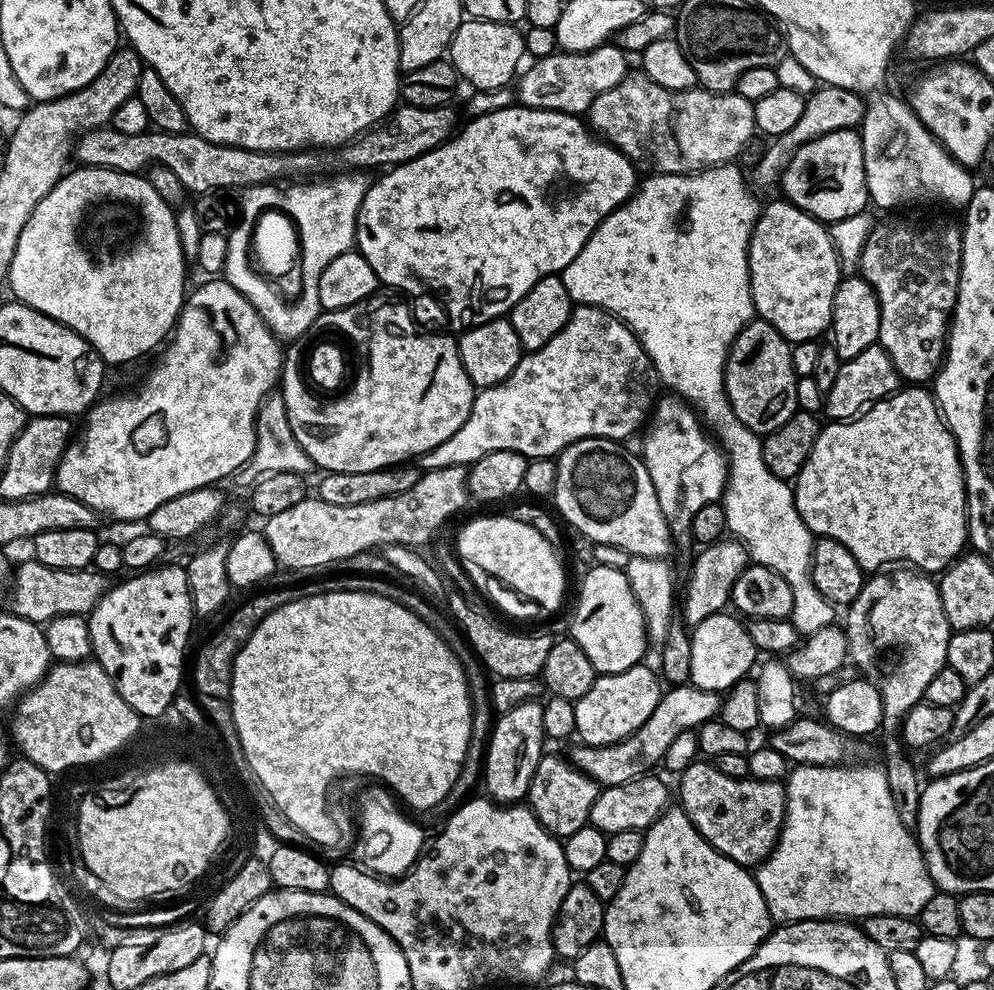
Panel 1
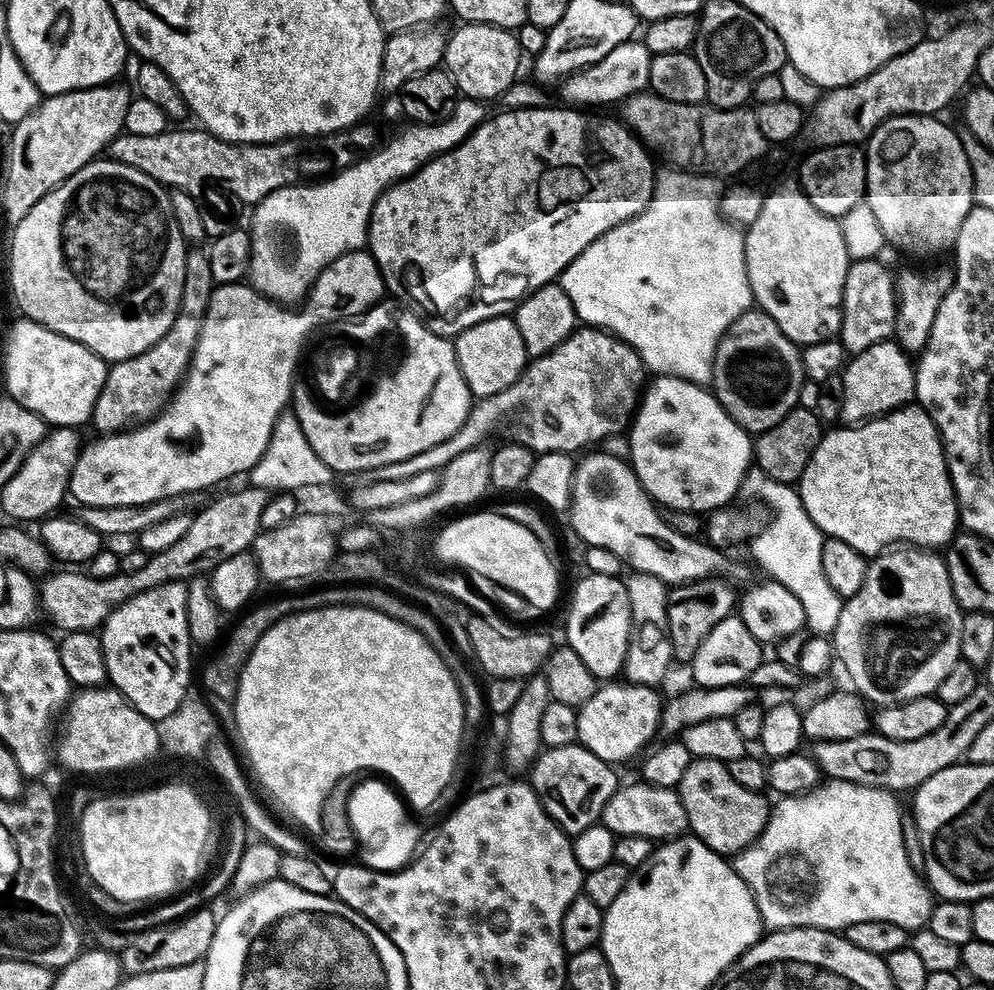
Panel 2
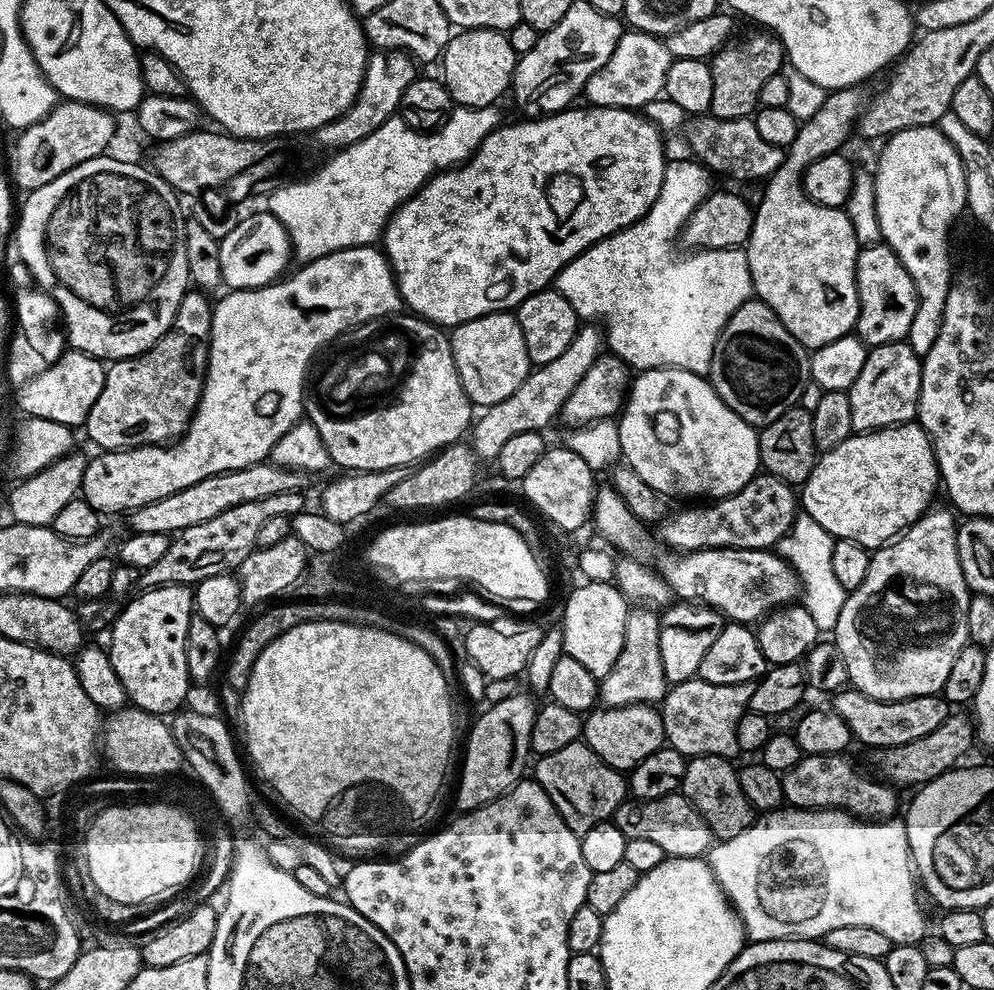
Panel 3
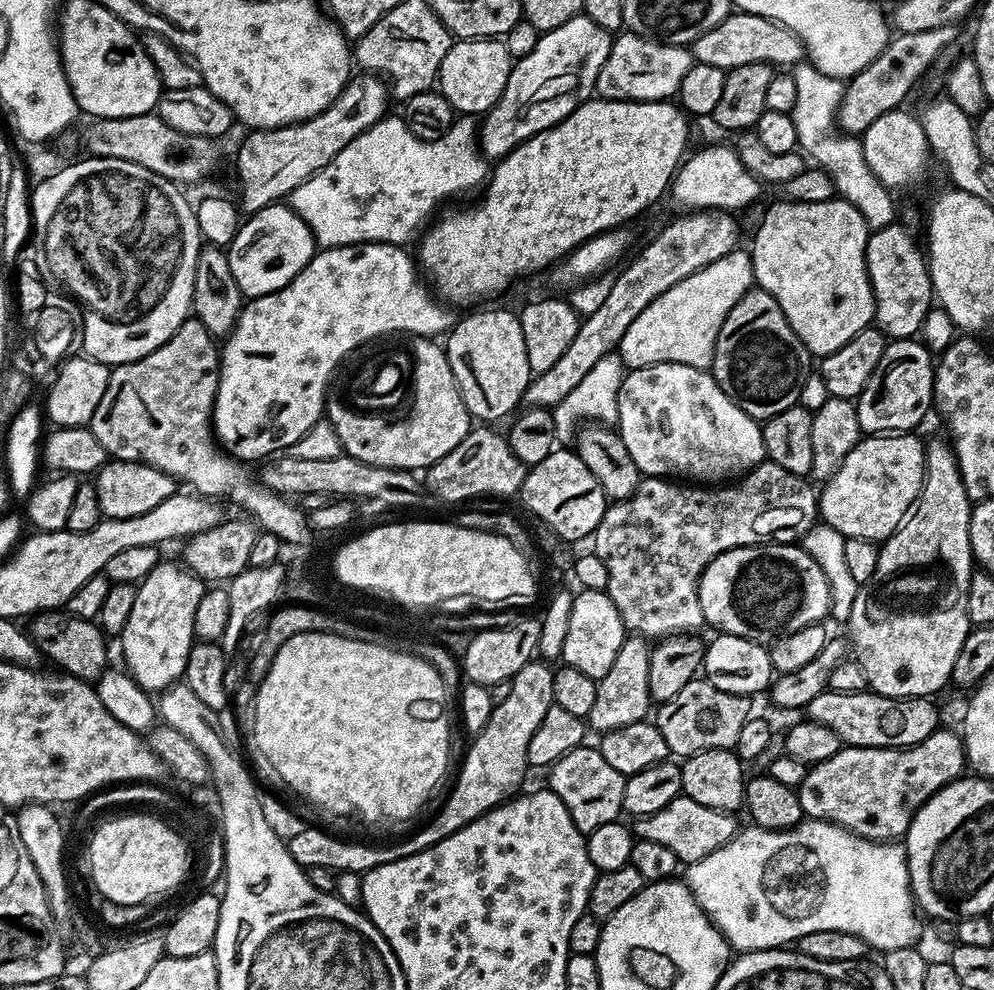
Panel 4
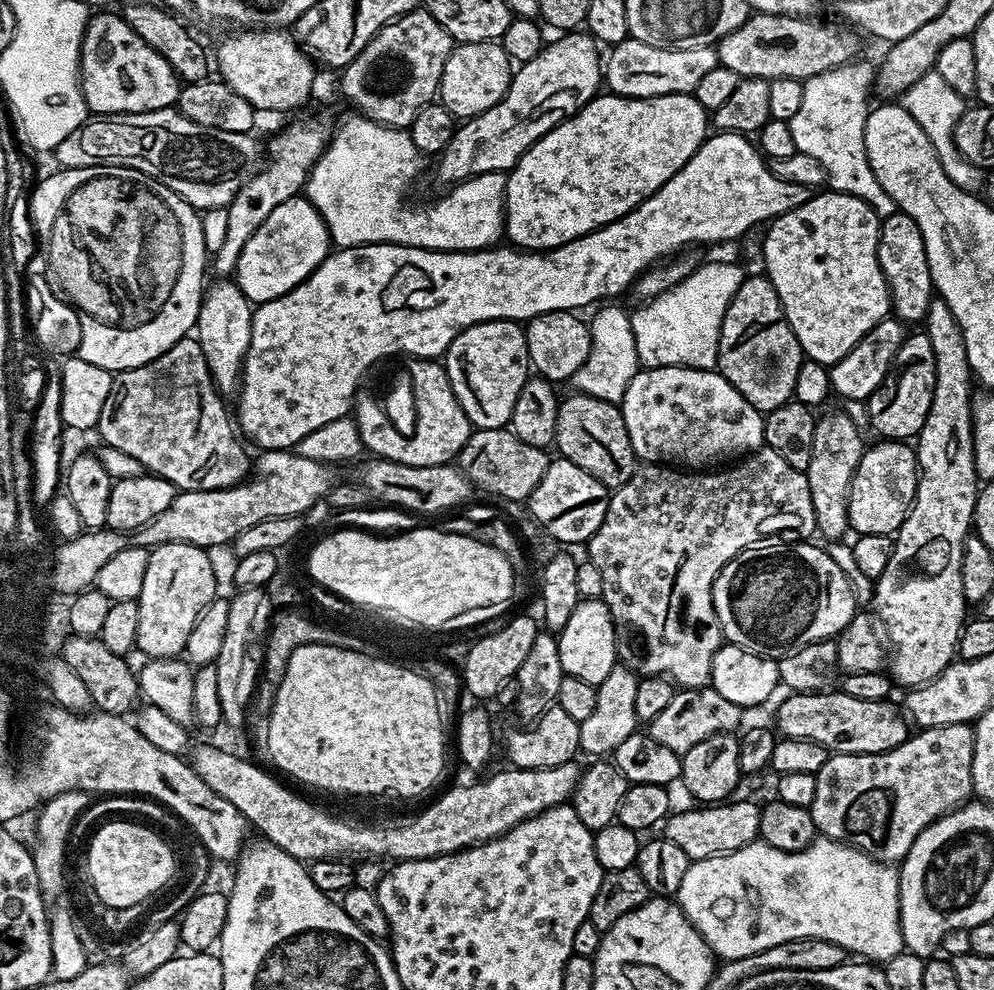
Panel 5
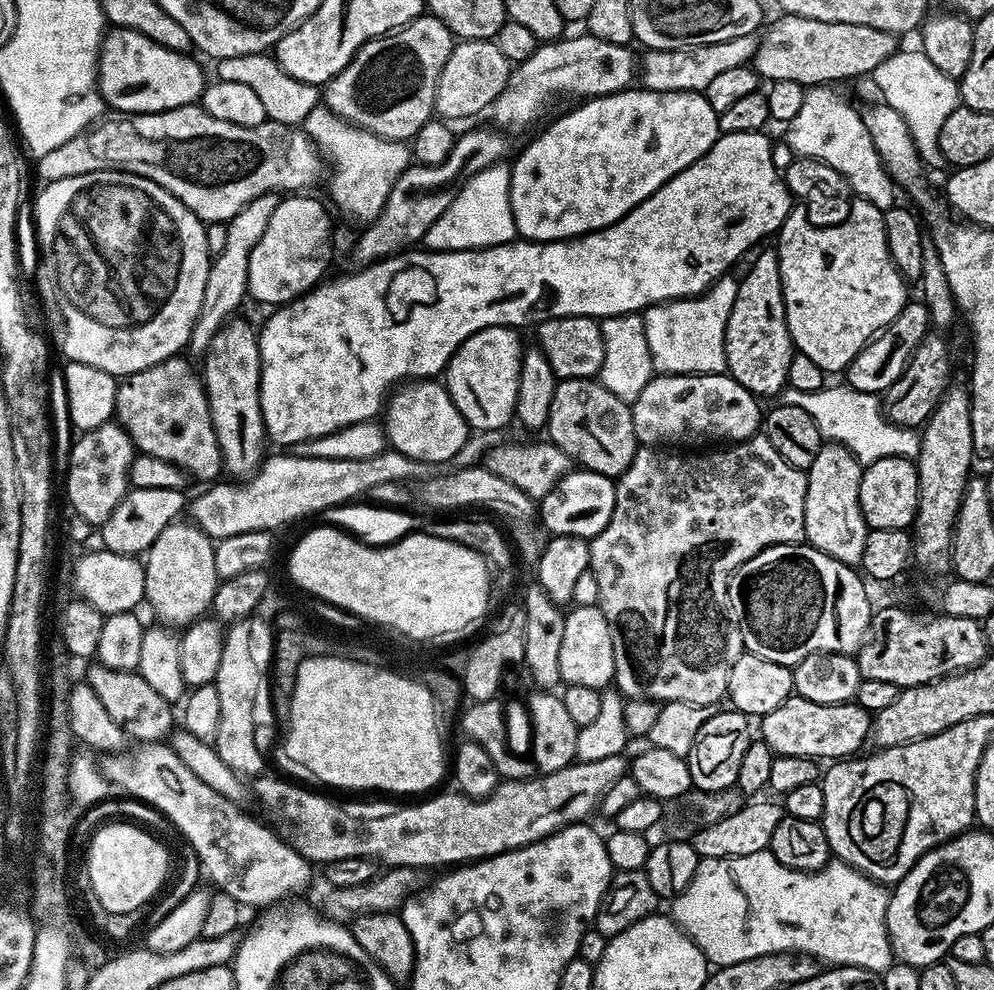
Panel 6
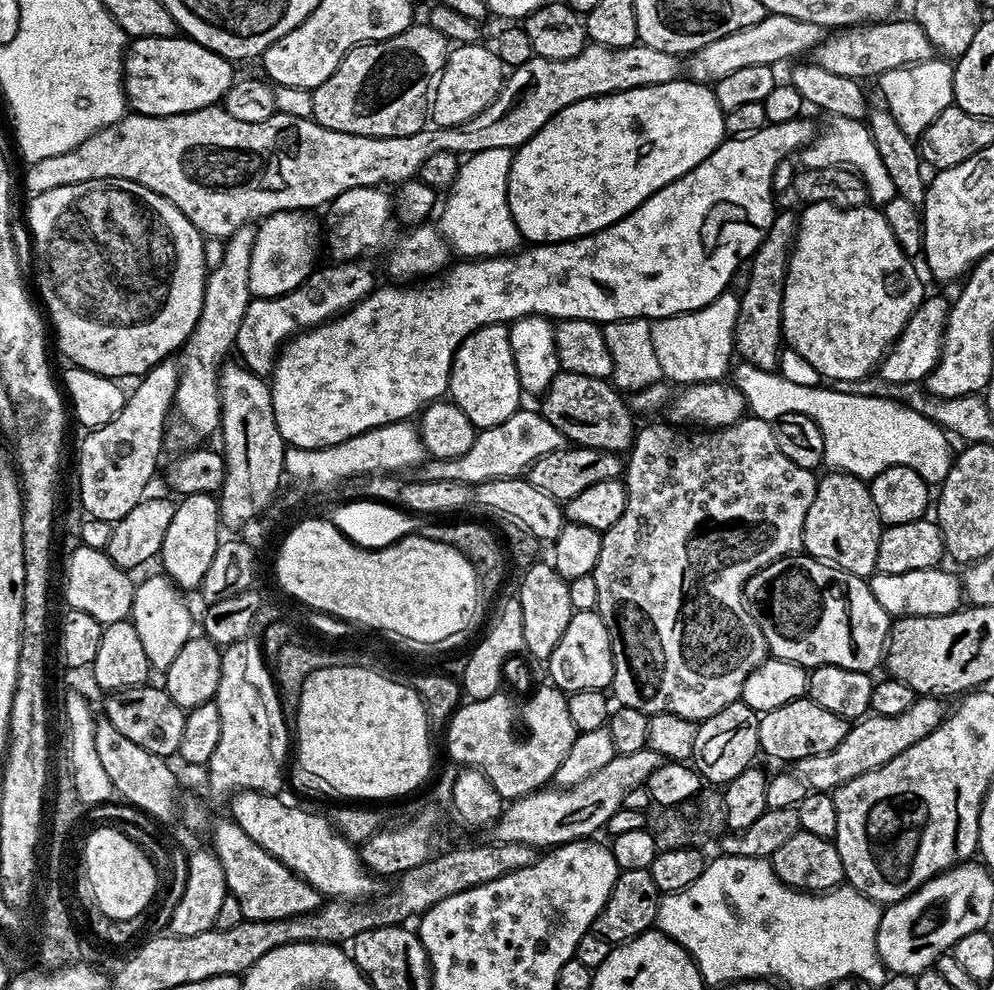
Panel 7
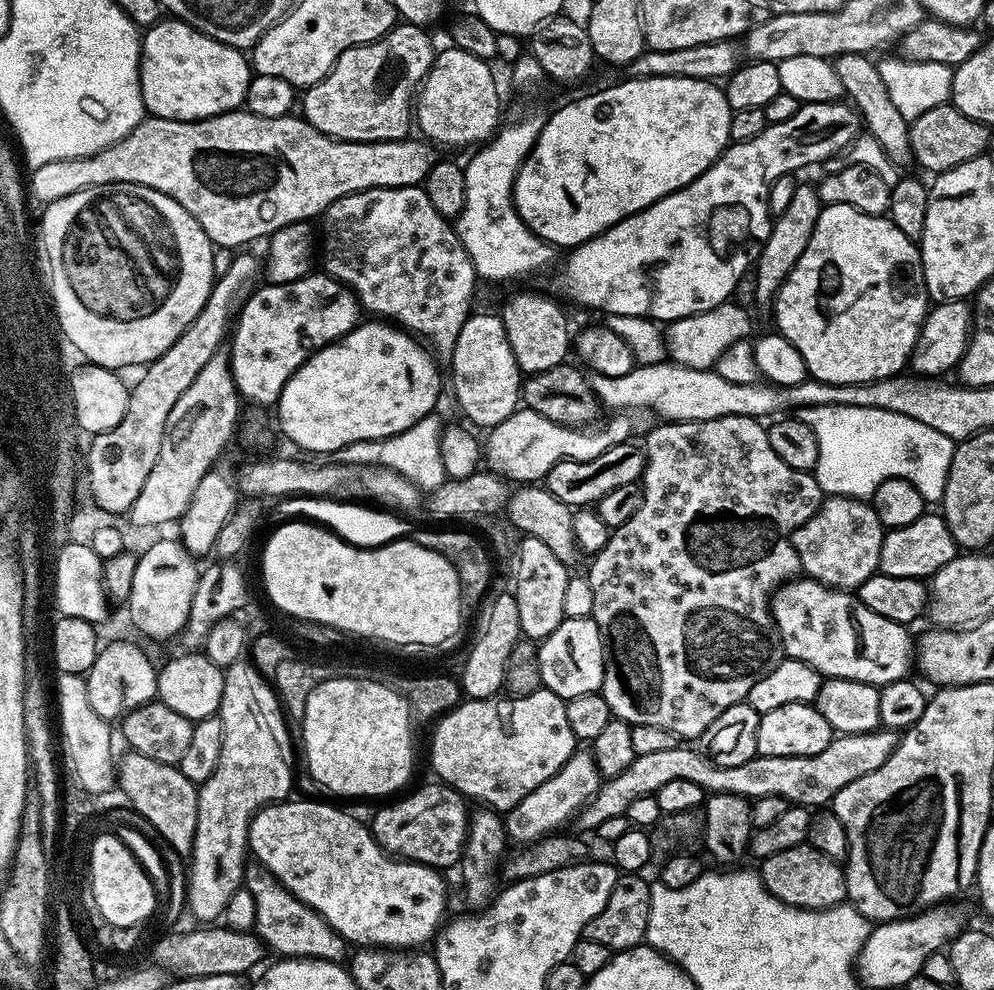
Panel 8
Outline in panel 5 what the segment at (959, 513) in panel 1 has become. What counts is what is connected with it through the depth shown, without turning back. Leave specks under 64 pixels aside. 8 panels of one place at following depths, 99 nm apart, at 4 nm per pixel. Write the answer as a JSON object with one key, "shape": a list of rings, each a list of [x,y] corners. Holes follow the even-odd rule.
{"shape":[[[881,439],[876,443],[880,444],[865,447],[864,457],[858,462],[848,495],[848,522],[851,531],[862,536],[892,536],[900,531],[916,497],[916,454],[913,445],[903,440]]]}

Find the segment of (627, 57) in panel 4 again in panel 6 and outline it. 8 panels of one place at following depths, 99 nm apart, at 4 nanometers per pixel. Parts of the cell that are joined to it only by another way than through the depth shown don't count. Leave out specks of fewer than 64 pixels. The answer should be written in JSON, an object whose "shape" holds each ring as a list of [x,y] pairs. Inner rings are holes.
{"shape":[[[755,35],[739,36],[726,42],[703,44],[693,48],[645,51],[638,64],[638,76],[643,87],[650,92],[699,92],[703,93],[710,81],[725,70],[748,64],[756,55],[758,40]]]}

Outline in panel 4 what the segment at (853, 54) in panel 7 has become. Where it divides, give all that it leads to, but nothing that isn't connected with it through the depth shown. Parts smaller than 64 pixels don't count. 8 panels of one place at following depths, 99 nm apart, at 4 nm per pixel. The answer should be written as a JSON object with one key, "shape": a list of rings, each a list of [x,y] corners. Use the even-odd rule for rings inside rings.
{"shape":[[[733,11],[714,30],[706,30],[690,46],[693,61],[722,69],[746,66],[750,62],[762,62],[773,66],[791,66],[805,59],[804,43],[786,26],[758,14]]]}

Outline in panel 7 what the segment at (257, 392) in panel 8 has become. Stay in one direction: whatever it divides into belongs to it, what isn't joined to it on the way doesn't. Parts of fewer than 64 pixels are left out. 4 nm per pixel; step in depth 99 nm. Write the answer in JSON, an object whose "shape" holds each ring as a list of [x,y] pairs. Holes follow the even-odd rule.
{"shape":[[[363,259],[345,260],[343,262],[329,263],[329,268],[317,267],[308,276],[307,280],[300,288],[294,289],[292,292],[284,293],[278,297],[262,297],[254,298],[248,303],[246,310],[246,318],[240,327],[240,333],[236,339],[236,348],[241,352],[242,362],[245,367],[251,369],[254,374],[267,377],[272,369],[276,366],[276,358],[280,355],[285,344],[293,339],[297,334],[306,332],[310,328],[317,328],[323,324],[345,312],[357,304],[359,300],[365,300],[377,287],[378,281],[372,273],[372,268]]]}

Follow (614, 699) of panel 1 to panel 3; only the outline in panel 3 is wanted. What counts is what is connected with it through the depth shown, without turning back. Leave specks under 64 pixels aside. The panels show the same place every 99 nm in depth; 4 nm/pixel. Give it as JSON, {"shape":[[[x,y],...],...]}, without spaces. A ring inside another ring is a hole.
{"shape":[[[631,704],[630,706],[597,707],[584,716],[583,743],[593,748],[612,768],[631,770],[642,758],[650,758],[654,750],[665,747],[661,713],[650,704]]]}

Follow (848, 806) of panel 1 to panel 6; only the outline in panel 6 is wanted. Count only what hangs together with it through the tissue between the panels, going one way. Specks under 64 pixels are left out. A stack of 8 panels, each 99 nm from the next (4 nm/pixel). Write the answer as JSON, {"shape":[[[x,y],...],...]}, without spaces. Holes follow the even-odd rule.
{"shape":[[[765,850],[758,854],[742,854],[741,856],[727,856],[726,858],[710,858],[709,860],[701,859],[690,886],[686,886],[686,890],[682,890],[682,894],[678,894],[671,901],[670,915],[676,921],[676,925],[704,951],[705,958],[716,966],[733,964],[734,962],[746,962],[750,958],[758,958],[762,954],[805,952],[815,956],[817,960],[828,966],[864,968],[867,972],[882,974],[894,963],[892,947],[888,941],[888,927],[886,926],[889,895],[889,889],[885,885],[876,883],[858,869],[845,864],[843,860],[833,859],[824,867],[819,868],[817,872],[799,872],[793,868],[782,866],[782,862],[778,862],[778,858],[774,858],[772,852]]]}

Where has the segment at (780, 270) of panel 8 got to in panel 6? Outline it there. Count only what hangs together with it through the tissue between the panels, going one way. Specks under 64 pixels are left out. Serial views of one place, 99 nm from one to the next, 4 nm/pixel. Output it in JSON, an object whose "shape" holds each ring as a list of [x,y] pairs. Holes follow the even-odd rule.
{"shape":[[[775,251],[759,252],[752,269],[739,277],[734,310],[726,322],[726,372],[757,398],[779,397],[788,383],[794,345],[786,326],[780,260]]]}

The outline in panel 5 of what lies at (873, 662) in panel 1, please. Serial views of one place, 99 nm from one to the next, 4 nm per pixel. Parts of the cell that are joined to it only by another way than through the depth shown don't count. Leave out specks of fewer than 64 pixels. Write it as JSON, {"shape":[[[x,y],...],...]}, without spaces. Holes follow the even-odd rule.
{"shape":[[[939,298],[930,302],[922,324],[930,338],[932,354],[936,357],[936,377],[926,422],[922,422],[920,435],[914,440],[918,469],[916,497],[912,499],[912,508],[902,522],[900,531],[895,533],[890,562],[874,581],[874,591],[870,596],[870,600],[876,603],[875,615],[890,645],[890,675],[897,685],[905,684],[908,690],[942,674],[942,670],[946,670],[946,666],[957,655],[960,634],[966,623],[966,601],[962,594],[962,550],[964,540],[973,527],[972,515],[976,509],[978,491],[972,437],[974,391],[971,384],[974,384],[974,377],[966,358],[966,342],[962,338],[962,330],[954,314],[950,314],[950,306],[946,306],[946,302]]]}

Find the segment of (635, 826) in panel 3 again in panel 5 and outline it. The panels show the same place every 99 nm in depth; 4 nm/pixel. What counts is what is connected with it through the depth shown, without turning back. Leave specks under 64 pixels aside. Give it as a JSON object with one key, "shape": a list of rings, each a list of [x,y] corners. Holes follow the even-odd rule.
{"shape":[[[755,799],[732,800],[707,806],[692,806],[685,812],[673,811],[663,821],[663,835],[676,843],[681,850],[686,850],[689,861],[705,860],[711,856],[721,856],[738,850],[747,844],[753,844],[760,835],[761,805]]]}

